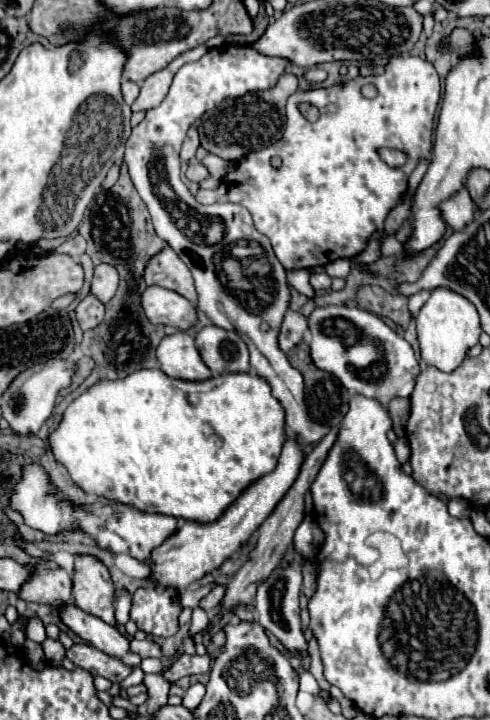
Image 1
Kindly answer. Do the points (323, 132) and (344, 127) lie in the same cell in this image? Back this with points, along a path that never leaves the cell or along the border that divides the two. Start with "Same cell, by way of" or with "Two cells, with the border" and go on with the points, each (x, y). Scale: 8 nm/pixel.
Same cell, by way of (333, 129)

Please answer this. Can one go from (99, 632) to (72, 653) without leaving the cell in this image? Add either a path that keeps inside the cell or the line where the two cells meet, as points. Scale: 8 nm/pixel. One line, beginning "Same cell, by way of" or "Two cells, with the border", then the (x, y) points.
Two cells, with the border (85, 642), (99, 649), (102, 653), (110, 655), (110, 657), (120, 659), (122, 663), (133, 668)

